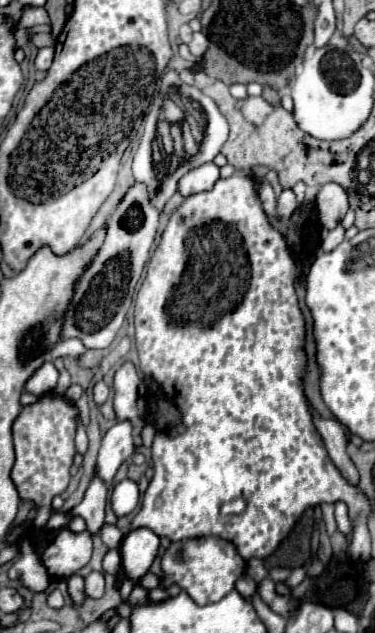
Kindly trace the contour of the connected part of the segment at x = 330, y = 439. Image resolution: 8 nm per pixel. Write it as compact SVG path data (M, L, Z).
M310 409L312 413L312 421L326 445L326 451L330 455L330 459L334 461L334 465L340 469L340 473L352 483L352 485L358 485L358 471L356 467L352 465L352 461L348 459L346 455L346 431L344 431L344 425L336 419L324 419L320 417L320 413L316 409Z

